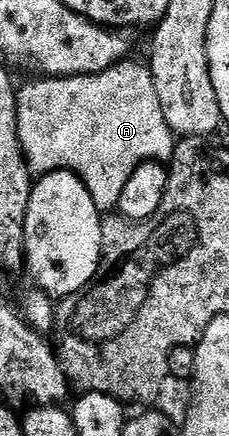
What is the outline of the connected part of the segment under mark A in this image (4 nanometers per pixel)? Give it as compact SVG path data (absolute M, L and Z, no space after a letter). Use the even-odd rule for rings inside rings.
M125 61L115 63L110 69L106 69L97 75L75 75L69 79L54 79L51 77L36 77L33 83L28 83L25 87L21 86L18 91L16 108L18 109L18 137L20 147L24 151L24 160L28 163L29 170L33 176L39 177L48 175L51 171L72 171L86 185L90 197L94 197L94 205L101 213L108 213L119 204L122 197L122 189L126 189L126 181L142 164L149 161L168 161L171 160L177 140L174 138L172 130L166 125L166 117L162 113L162 105L158 101L158 89L154 89L154 77L147 66L140 63Z

